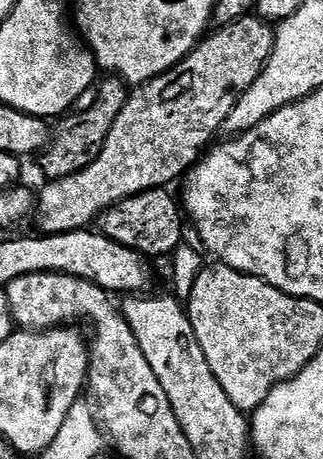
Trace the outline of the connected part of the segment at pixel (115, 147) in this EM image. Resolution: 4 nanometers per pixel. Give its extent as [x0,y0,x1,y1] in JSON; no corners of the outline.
[33,16,275,234]

